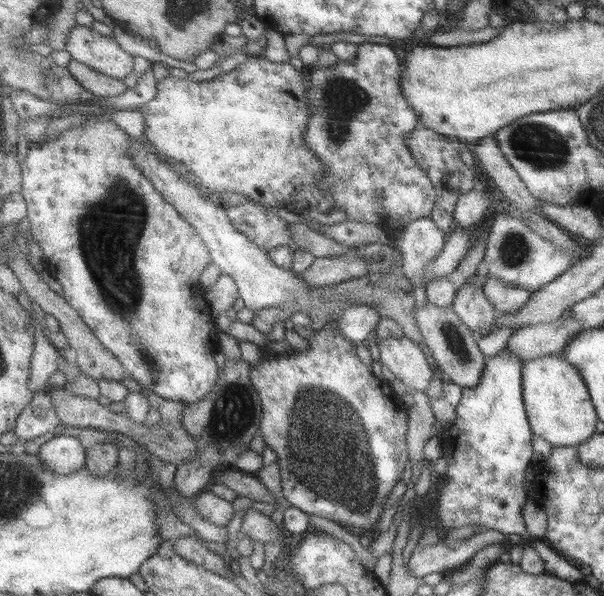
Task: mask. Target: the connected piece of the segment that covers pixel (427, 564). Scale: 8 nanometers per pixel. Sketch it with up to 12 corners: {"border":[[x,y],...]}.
{"border":[[484,530],[456,543],[418,544],[409,559],[413,576],[447,574],[468,563],[480,548],[506,535]]}

